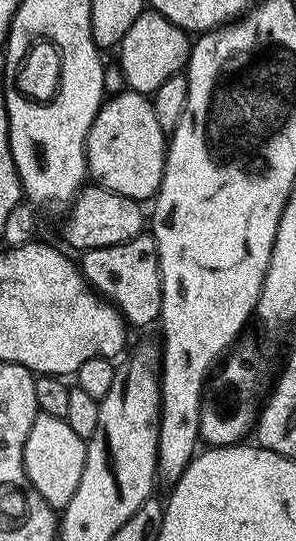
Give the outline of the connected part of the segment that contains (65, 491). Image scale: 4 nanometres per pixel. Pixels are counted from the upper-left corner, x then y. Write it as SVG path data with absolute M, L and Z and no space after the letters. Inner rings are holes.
M38 412L35 423L31 423L31 435L27 435L27 443L23 447L23 463L27 479L31 488L55 511L64 510L65 505L71 503L71 495L75 495L75 487L79 487L79 479L83 479L86 444L86 438L75 435L75 431L71 431L71 427L63 417Z

